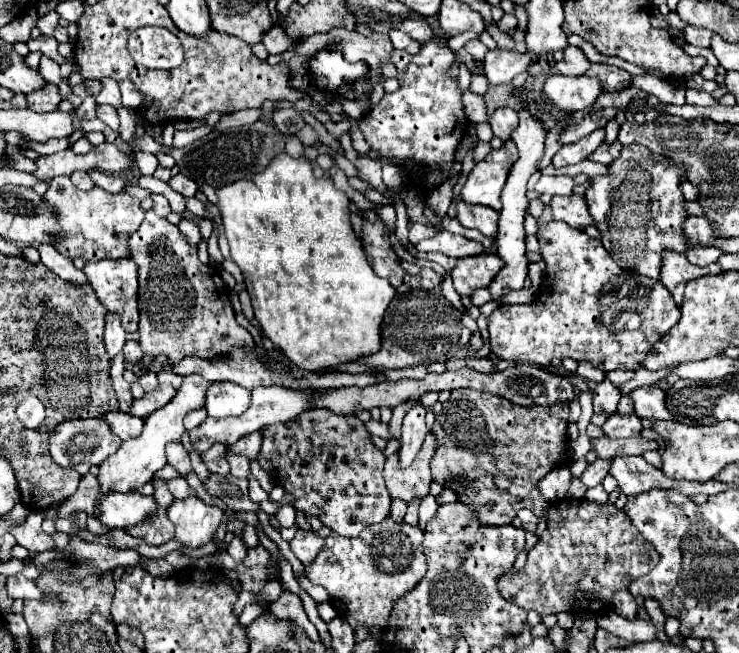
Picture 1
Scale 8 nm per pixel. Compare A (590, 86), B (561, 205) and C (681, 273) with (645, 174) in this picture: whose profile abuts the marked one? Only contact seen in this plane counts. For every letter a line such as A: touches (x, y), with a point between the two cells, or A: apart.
A: apart
B: touches (588, 209)
C: touches (663, 256)

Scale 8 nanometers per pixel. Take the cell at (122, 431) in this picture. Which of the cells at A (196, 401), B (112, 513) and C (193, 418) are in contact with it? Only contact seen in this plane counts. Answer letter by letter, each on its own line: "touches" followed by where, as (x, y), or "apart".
A: touches (135, 436)
B: apart
C: apart

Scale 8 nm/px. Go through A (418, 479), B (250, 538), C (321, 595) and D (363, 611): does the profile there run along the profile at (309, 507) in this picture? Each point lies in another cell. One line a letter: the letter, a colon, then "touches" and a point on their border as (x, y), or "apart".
A: touches (384, 480)
B: apart
C: apart
D: touches (362, 529)

